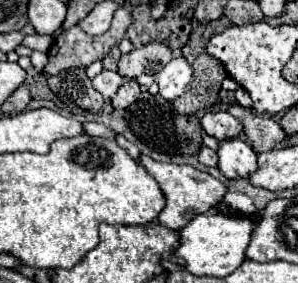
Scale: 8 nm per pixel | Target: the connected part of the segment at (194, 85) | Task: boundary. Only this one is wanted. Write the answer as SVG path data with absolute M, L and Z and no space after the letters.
M201 53L193 61L193 79L187 85L183 97L177 97L173 101L173 107L179 113L195 115L201 109L209 109L219 99L221 81L227 77L223 65L209 57L207 53Z

